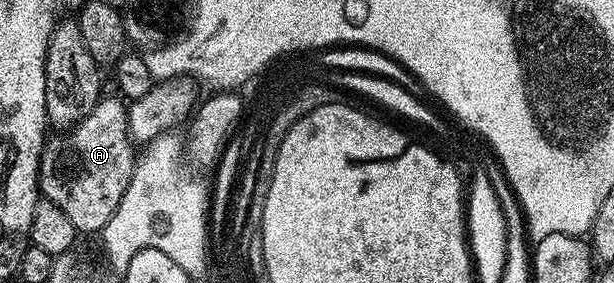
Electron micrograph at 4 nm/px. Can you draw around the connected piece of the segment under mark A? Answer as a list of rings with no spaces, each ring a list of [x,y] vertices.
[[[102,97],[82,122],[71,130],[54,133],[41,150],[40,197],[62,210],[82,235],[104,231],[107,220],[119,208],[119,200],[123,200],[123,192],[127,192],[127,184],[131,184],[135,146],[127,128],[128,115],[120,97]]]

